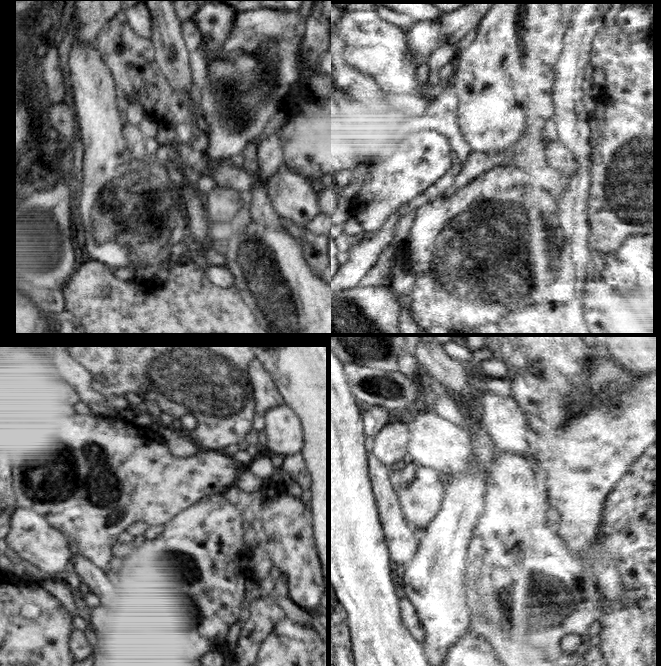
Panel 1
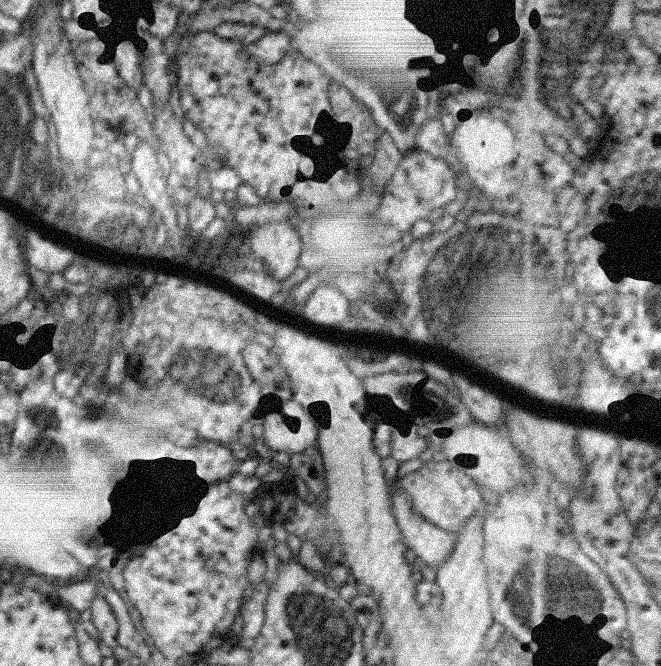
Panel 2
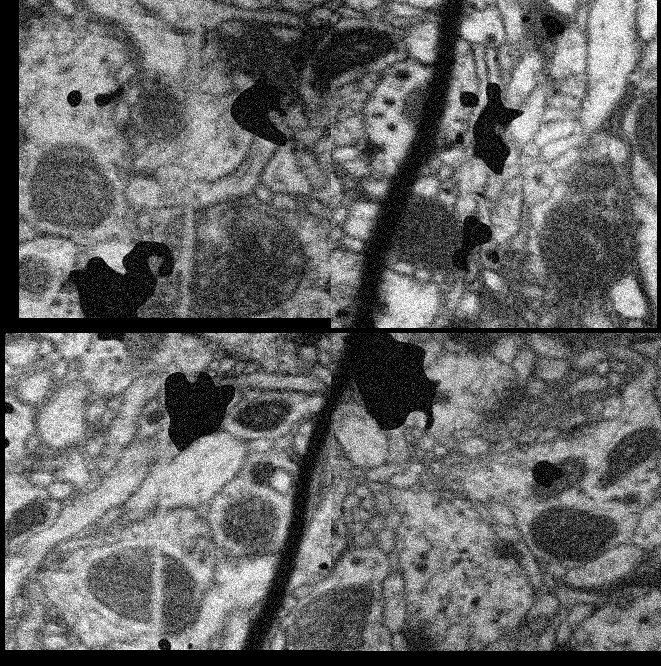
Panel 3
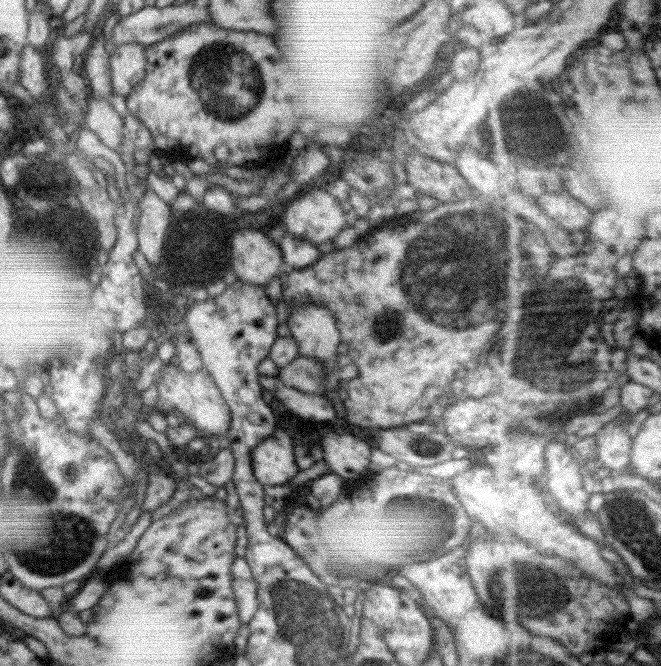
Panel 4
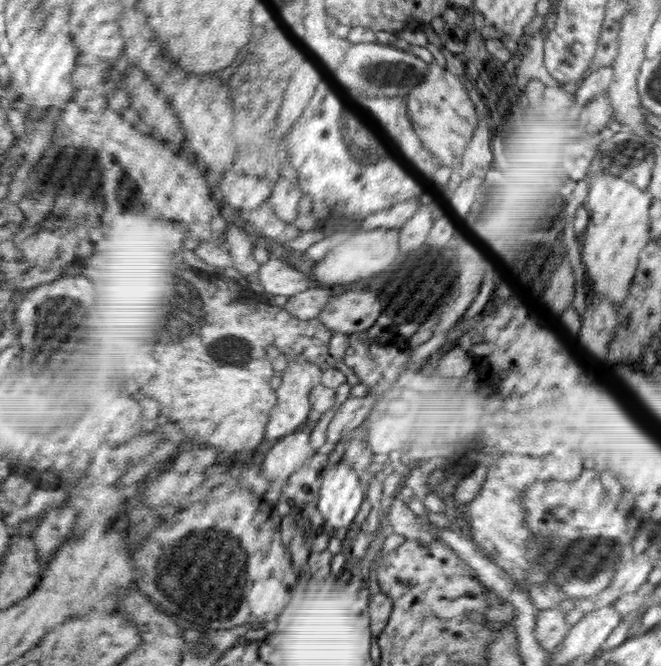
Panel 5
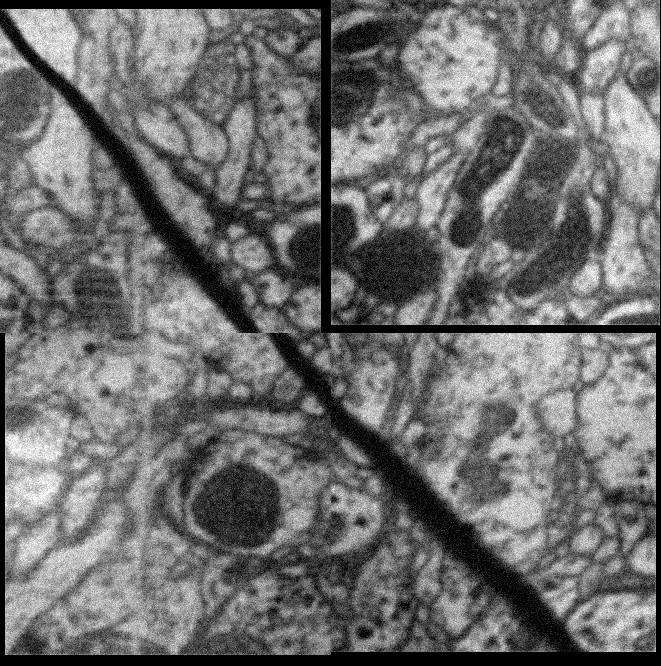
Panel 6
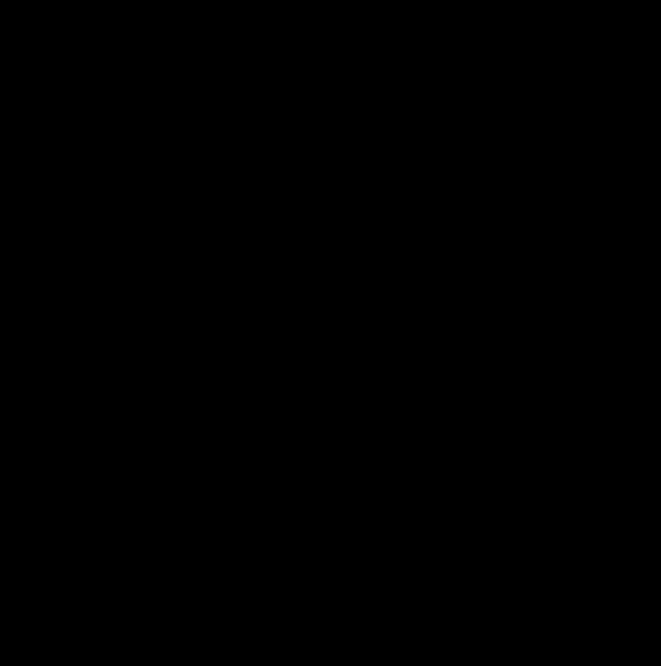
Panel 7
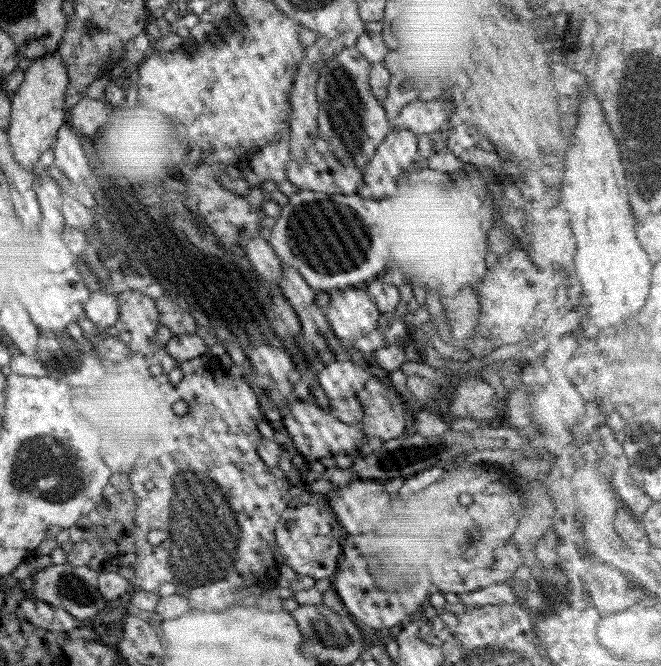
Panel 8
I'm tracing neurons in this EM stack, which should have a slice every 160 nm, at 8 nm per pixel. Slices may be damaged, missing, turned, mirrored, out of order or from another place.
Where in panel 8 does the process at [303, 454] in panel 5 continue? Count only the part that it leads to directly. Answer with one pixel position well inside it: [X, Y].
[383, 415]

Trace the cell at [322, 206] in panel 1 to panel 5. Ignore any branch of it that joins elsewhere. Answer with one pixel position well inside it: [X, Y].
[281, 280]

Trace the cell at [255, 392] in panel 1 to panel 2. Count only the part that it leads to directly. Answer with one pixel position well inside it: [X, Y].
[266, 373]

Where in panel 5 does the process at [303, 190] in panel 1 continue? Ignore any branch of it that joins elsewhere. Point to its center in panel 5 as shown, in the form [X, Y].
[353, 312]

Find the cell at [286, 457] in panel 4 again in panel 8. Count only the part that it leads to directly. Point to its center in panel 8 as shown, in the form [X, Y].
[358, 509]

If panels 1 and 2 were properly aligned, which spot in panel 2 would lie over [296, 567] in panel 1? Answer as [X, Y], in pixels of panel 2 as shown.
[302, 547]

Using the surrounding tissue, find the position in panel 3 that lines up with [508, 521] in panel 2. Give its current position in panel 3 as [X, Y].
[196, 523]

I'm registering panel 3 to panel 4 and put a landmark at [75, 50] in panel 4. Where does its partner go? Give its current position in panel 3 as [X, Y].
[537, 35]

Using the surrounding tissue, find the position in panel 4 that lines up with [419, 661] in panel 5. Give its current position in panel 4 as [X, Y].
[200, 630]

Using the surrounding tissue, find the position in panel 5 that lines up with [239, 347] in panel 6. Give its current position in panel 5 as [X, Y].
[211, 398]

